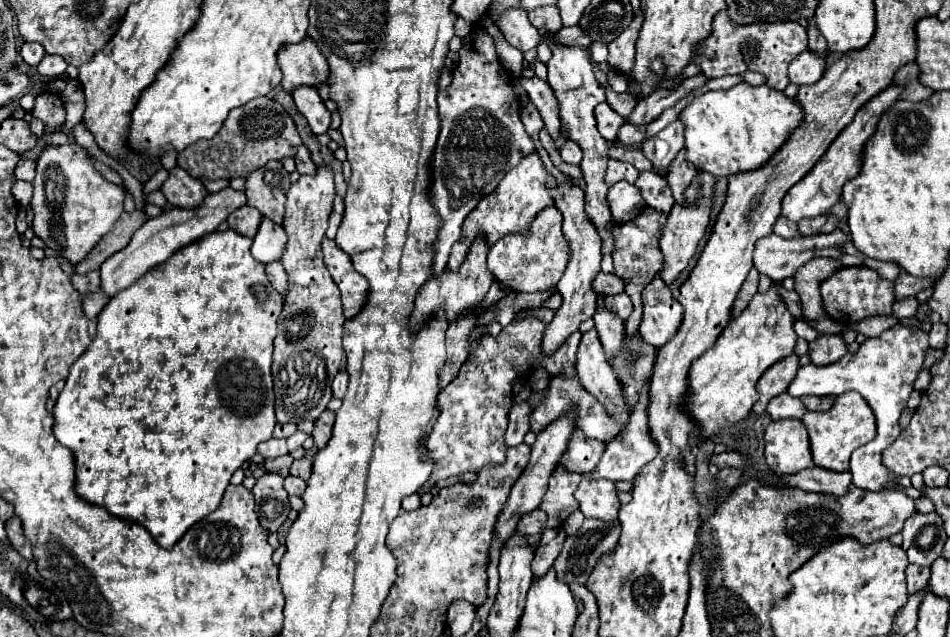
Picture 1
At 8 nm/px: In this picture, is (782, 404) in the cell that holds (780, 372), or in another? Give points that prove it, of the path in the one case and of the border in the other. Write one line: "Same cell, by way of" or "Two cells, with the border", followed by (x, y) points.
Two cells, with the border (766, 411), (767, 405), (769, 404), (769, 401), (773, 399), (773, 397), (777, 397), (777, 395), (782, 395), (783, 393), (787, 392)

